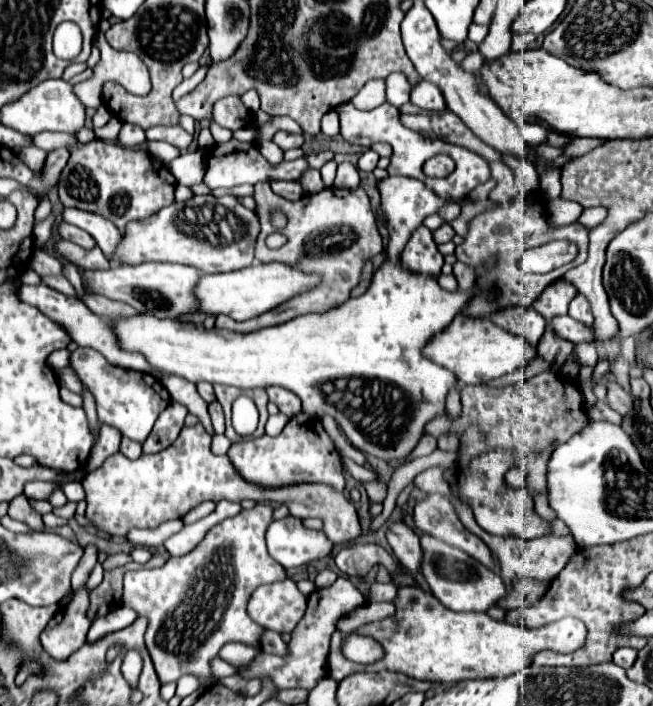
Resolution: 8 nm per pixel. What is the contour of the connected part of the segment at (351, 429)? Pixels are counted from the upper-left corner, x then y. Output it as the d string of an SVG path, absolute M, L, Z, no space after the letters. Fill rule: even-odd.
M395 259L395 261L383 261L375 273L373 273L373 281L371 281L371 287L367 289L365 295L361 297L351 297L347 299L345 303L337 305L337 307L331 307L323 313L305 313L305 315L299 315L287 323L281 323L281 325L275 325L275 327L265 327L265 329L257 329L257 331L251 331L251 333L237 333L237 331L231 331L231 329L205 329L203 323L185 323L185 321L177 321L177 319L159 319L155 315L147 315L147 313L137 313L137 315L131 315L131 317L117 317L111 321L111 329L117 337L117 343L123 351L133 351L133 353L141 353L147 363L155 369L159 369L161 373L167 373L167 375L177 375L177 377L183 377L191 383L199 383L199 381L209 381L209 383L221 383L221 385L233 385L233 387L239 387L239 389L255 389L255 387L271 387L271 385L279 385L279 387L285 387L289 391L293 391L301 401L303 401L303 413L309 413L309 415L315 415L315 417L323 417L323 415L331 415L339 427L345 431L347 439L363 453L369 453L369 455L375 455L383 461L389 461L389 459L401 459L401 457L407 457L413 447L417 445L419 437L423 435L423 427L427 421L431 421L435 415L443 413L445 409L445 397L449 393L449 389L453 385L457 385L457 377L435 365L433 361L427 361L423 355L421 355L421 347L431 341L431 337L435 337L435 333L439 333L443 327L447 327L455 313L463 307L467 307L471 301L471 293L451 293L451 291L445 291L443 287L439 287L437 283L437 277L431 277L431 275L421 275L421 273L413 273L409 269L403 267L401 259Z

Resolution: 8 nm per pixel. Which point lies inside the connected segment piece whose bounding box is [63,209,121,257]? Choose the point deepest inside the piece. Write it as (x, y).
(102, 230)

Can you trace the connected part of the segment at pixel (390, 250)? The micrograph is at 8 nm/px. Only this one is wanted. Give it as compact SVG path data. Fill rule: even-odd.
M385 177L377 181L377 191L381 195L381 207L387 213L387 229L389 229L389 245L387 245L387 257L401 255L407 239L411 233L423 223L427 215L437 213L445 203L453 203L451 199L441 199L435 193L429 193L429 189L415 179L409 177Z

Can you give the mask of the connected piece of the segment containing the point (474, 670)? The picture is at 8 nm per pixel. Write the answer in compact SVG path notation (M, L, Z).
M399 587L393 601L395 613L365 623L359 633L375 637L385 647L385 659L375 665L331 663L329 677L341 681L359 671L395 671L419 681L459 683L465 679L489 679L519 673L531 657L543 649L571 653L585 641L585 625L579 619L559 619L537 629L495 621L487 613L455 613L419 587Z

